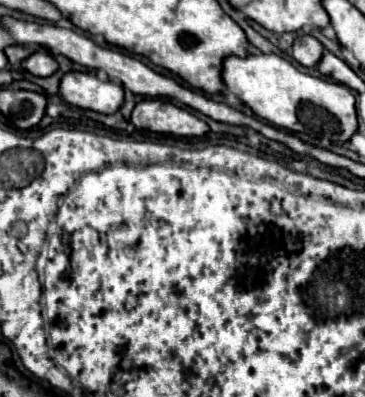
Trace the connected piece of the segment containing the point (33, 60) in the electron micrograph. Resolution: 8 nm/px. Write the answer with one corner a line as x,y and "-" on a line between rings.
34,52
22,62
22,68
26,72
30,72
32,76
46,78
46,76
52,76
58,70
58,62
48,52

